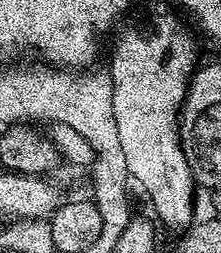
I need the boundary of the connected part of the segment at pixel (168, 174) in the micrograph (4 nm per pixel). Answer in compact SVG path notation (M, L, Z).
M173 17L159 18L153 29L125 29L119 33L113 45L113 58L107 66L107 72L113 79L119 147L123 147L123 159L127 159L130 178L138 181L142 191L153 200L156 220L161 220L169 229L184 231L195 221L195 182L181 150L179 114L191 74L199 65L198 38L193 38Z

